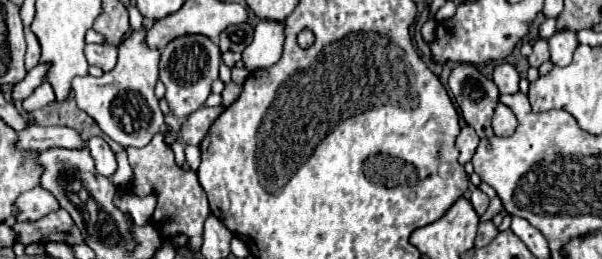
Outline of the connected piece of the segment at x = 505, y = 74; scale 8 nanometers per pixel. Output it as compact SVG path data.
M502 61L494 67L494 75L492 75L496 87L500 89L500 93L516 93L518 91L518 81L520 81L520 75L516 71L514 65Z

